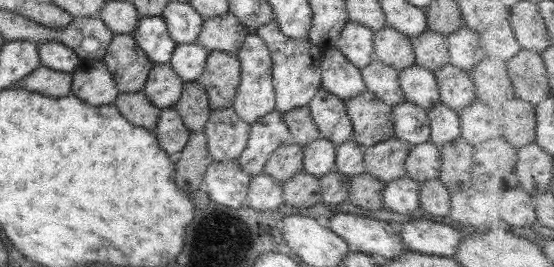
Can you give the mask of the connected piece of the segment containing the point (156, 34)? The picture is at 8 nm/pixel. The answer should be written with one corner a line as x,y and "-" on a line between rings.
140,16
137,27
130,35
153,64
169,62
175,44
168,36
166,25
161,17

